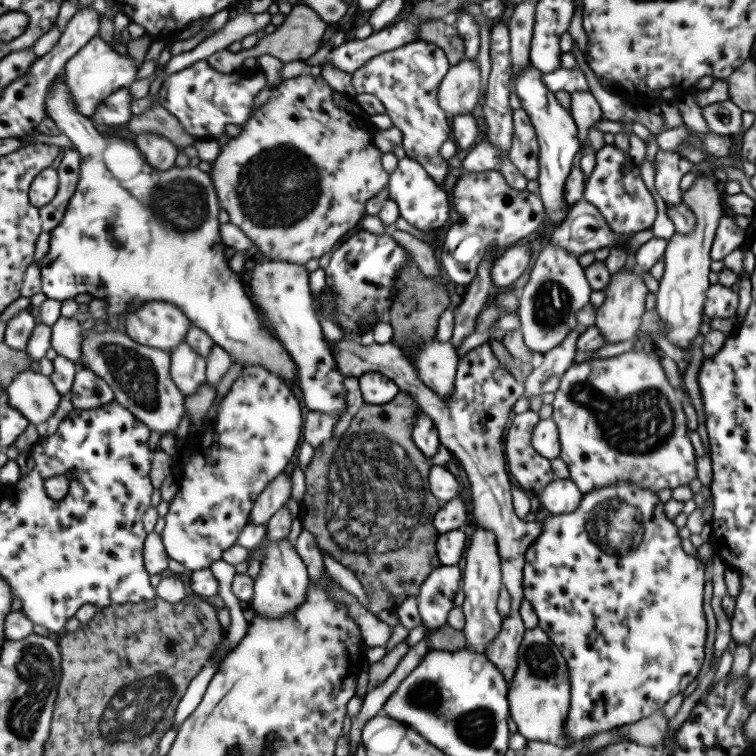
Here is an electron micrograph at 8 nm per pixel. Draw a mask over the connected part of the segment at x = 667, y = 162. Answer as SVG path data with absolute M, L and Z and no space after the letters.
M658 150L656 166L654 166L656 174L654 188L664 200L667 208L683 202L680 182L682 177L694 167L693 163L675 151Z

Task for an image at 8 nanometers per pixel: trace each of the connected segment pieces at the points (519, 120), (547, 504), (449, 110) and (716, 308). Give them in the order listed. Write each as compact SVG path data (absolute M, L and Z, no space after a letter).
M515 110L515 132L511 158L514 164L531 180L541 176L541 151L538 130L532 124L529 110Z
M557 478L541 494L540 501L550 515L568 514L577 509L583 493L572 480Z
M468 58L451 68L439 94L441 105L452 120L476 110L478 104L483 104L483 97L482 68L478 61Z
M720 283L710 285L706 291L703 312L710 318L732 318L737 316L739 294Z

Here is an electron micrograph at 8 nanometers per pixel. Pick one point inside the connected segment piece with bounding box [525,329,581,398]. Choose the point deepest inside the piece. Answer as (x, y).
(544, 379)

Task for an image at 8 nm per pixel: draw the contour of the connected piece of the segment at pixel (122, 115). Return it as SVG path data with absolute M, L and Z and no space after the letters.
M129 87L115 92L97 108L96 124L110 126L130 124L135 116L132 112L132 102L134 102L134 98Z

